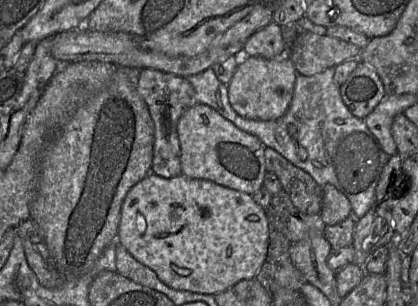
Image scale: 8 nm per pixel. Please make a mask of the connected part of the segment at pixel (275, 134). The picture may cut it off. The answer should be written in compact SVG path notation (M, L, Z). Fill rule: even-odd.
M212 67L190 75L186 79L194 88L197 103L213 108L239 129L257 137L264 146L274 149L293 165L307 172L320 187L332 184L349 199L352 216L355 219L360 219L369 211L375 201L375 189L390 155L382 149L377 138L367 127L365 119L355 117L343 102L340 93L341 85L338 85L334 80L335 68L327 68L312 76L305 76L297 72L294 92L288 110L281 117L266 121L240 116L230 104L228 85L217 78ZM299 147L307 150L308 156L306 159L301 159L298 156Z

